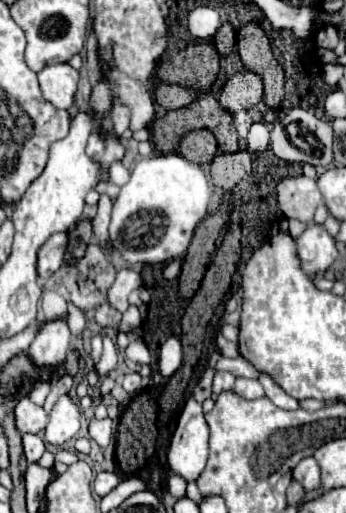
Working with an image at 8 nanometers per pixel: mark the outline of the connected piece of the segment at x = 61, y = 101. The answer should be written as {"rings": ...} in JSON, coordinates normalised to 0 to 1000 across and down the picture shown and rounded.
{"rings":[[[202,125],[127,129],[110,140],[110,160],[121,187],[162,211],[202,211],[214,203],[225,140]]]}

